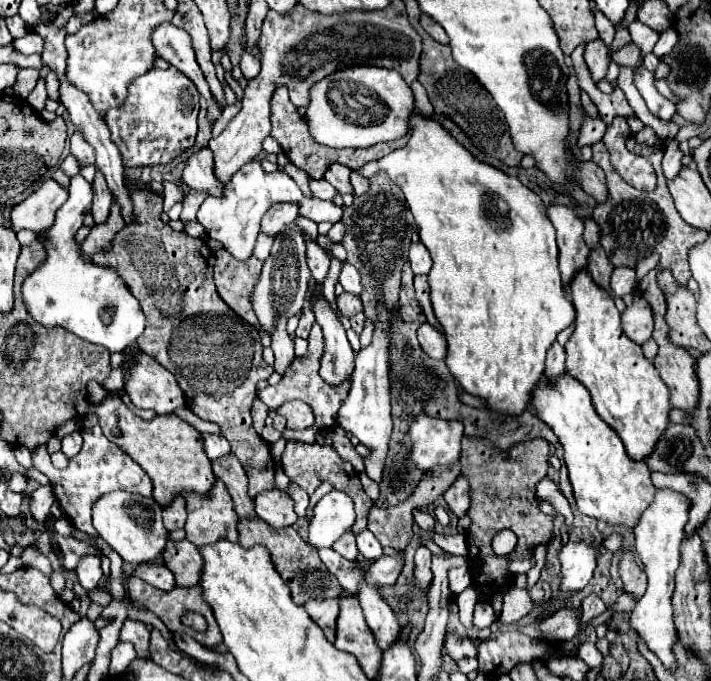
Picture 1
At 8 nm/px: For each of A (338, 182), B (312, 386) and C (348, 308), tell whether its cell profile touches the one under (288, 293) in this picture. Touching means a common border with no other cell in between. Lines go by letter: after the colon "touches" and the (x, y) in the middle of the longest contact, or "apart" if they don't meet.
A: apart
B: touches (288, 366)
C: apart

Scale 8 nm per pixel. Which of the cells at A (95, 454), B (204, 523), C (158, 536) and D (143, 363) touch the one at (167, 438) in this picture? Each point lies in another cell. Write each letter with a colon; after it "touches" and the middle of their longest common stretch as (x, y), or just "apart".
A: touches (129, 455)
B: touches (199, 492)
C: touches (156, 502)
D: touches (165, 413)

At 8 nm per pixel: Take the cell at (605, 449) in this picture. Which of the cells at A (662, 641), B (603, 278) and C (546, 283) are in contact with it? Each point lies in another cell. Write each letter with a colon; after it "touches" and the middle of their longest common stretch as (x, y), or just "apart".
A: touches (645, 508)
B: apart
C: touches (534, 388)

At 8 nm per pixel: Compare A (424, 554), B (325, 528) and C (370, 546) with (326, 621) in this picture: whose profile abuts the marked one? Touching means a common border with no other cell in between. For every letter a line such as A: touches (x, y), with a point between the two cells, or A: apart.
A: apart
B: apart
C: apart

